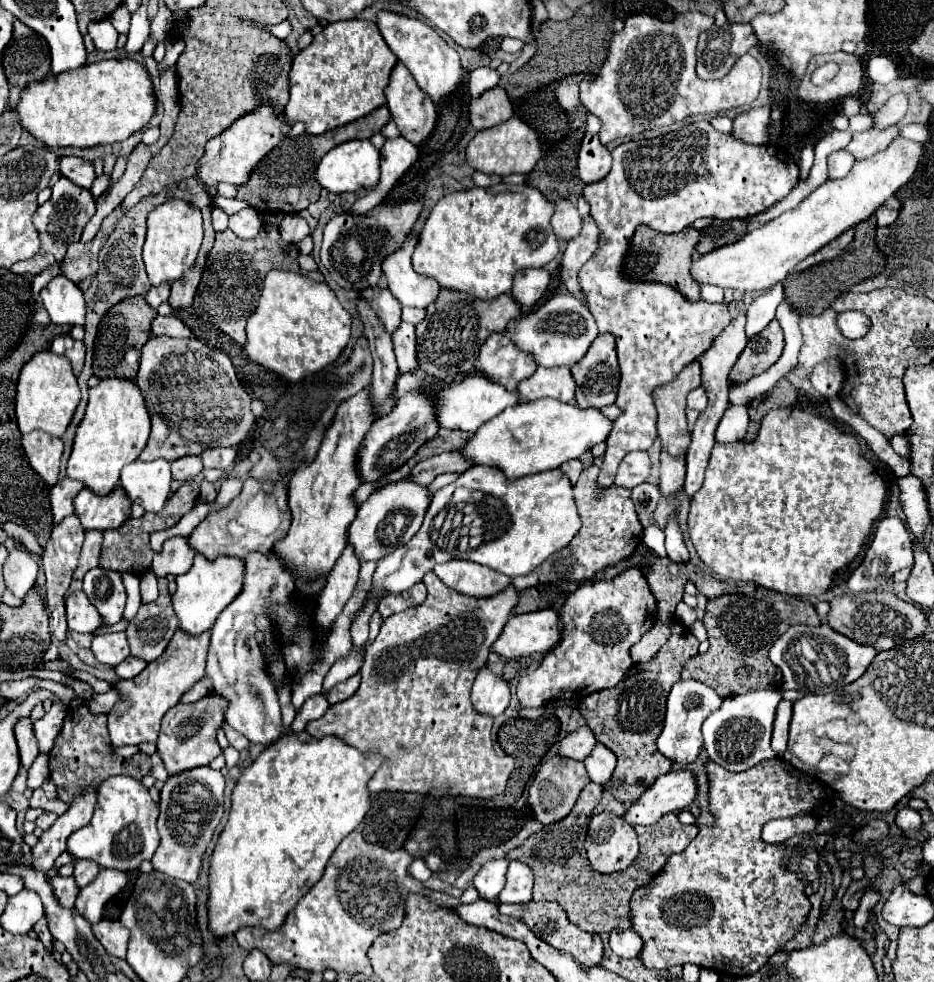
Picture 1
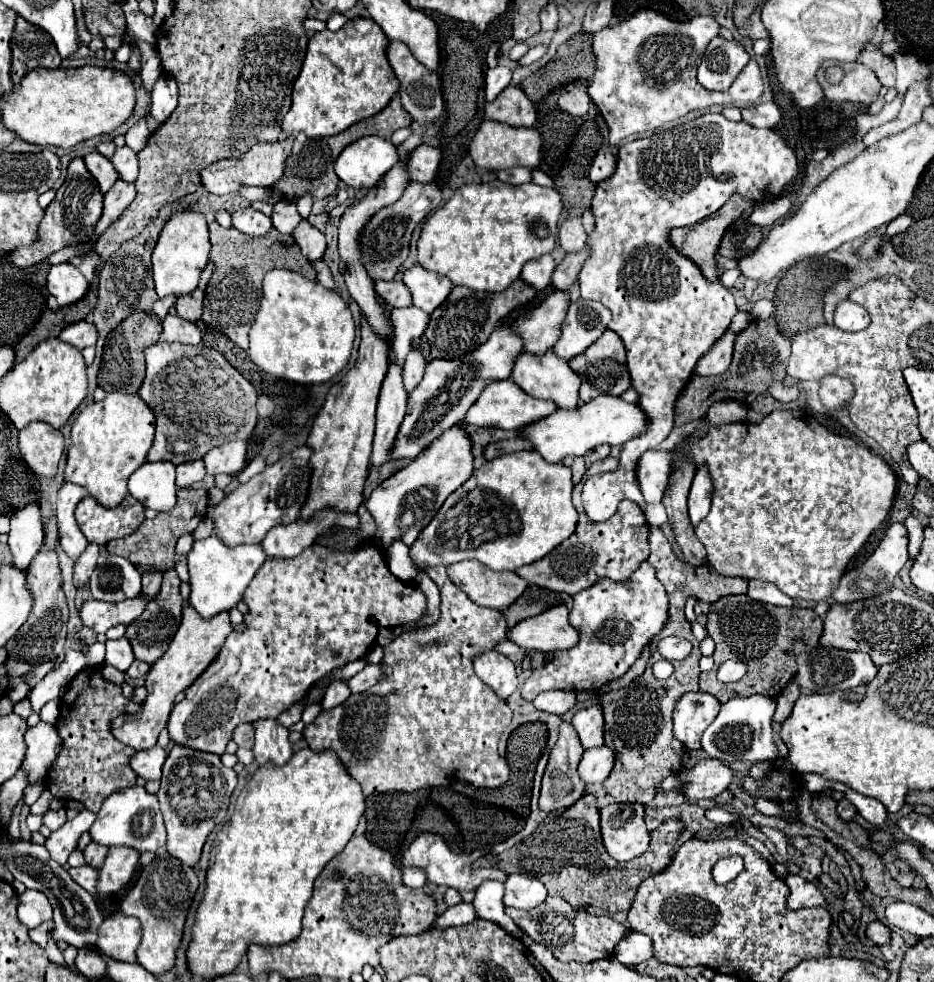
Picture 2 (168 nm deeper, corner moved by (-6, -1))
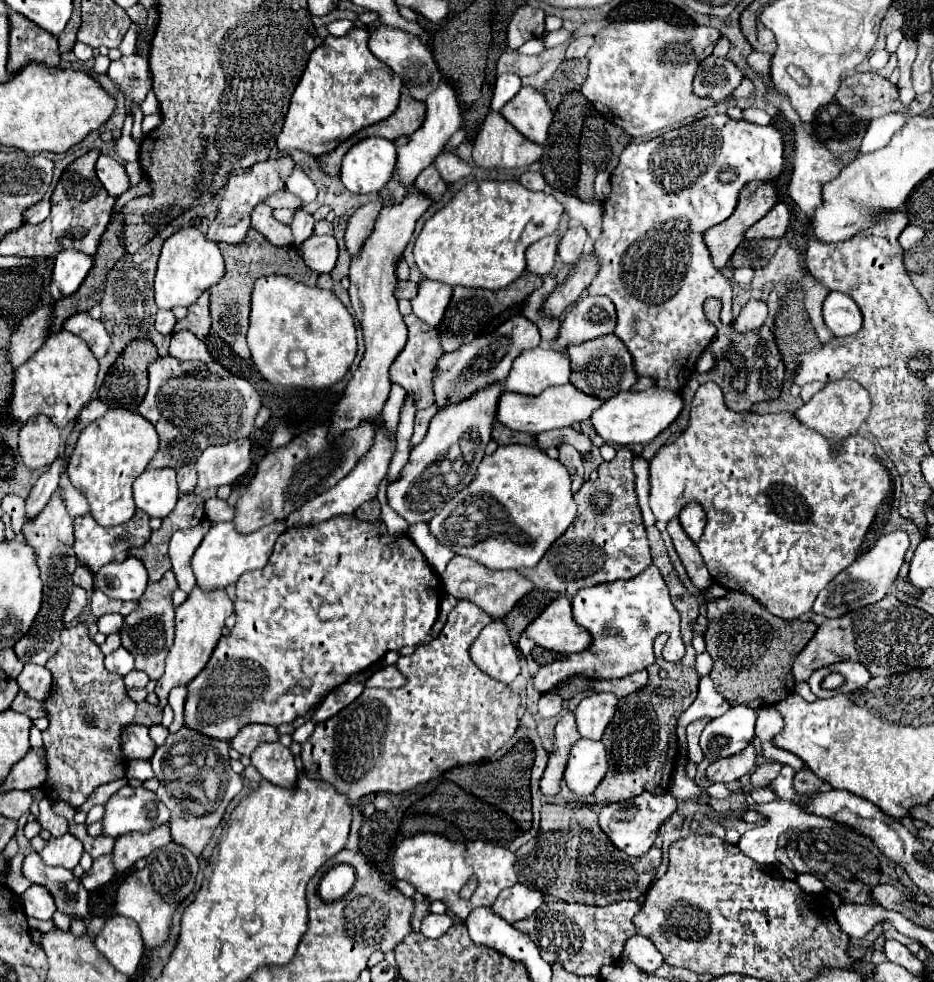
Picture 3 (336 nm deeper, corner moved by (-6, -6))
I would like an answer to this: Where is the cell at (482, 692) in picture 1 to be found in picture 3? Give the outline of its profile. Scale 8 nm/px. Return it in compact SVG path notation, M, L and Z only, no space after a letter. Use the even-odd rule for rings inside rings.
M499 620L481 630L469 648L469 656L479 670L503 684L511 684L519 676L521 660L517 648L513 646L505 624Z

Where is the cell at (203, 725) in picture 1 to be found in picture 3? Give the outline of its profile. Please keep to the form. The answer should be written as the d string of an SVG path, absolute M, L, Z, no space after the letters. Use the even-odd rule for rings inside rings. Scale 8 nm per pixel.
M347 516L347 518L327 520L327 524L319 524L317 528L303 528L303 530L293 528L293 530L283 532L277 538L277 544L269 558L269 564L265 564L265 568L261 568L257 572L247 572L237 582L237 600L235 600L237 622L235 622L233 630L219 640L219 644L217 644L211 660L203 668L203 672L199 672L199 676L195 676L195 680L187 684L185 726L191 730L197 730L199 734L205 734L213 740L231 742L235 738L235 734L251 722L271 724L271 726L281 726L285 722L293 722L297 716L303 716L309 708L319 704L319 700L325 694L329 694L333 688L343 684L351 674L363 672L365 668L369 668L371 664L381 660L389 650L399 650L403 646L421 644L427 638L433 622L437 620L439 598L441 598L441 582L437 580L435 572L427 564L425 556L417 550L417 546L409 540L407 534L391 536L391 542L389 542L387 526L381 520L375 524L369 524L369 522L357 520L355 516Z

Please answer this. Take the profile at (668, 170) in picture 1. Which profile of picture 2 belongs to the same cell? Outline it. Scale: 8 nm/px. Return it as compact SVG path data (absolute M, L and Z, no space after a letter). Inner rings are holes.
M707 113L669 131L637 139L621 145L617 153L615 173L597 183L591 211L597 219L595 231L587 237L589 259L579 273L579 287L583 299L595 299L613 311L609 329L615 331L627 349L627 367L633 387L639 391L639 403L651 419L651 427L645 435L639 435L623 445L619 457L619 469L605 475L593 475L583 485L583 507L589 519L605 521L615 511L619 501L631 499L645 509L645 499L637 487L637 459L647 449L659 447L659 443L673 429L673 407L687 381L693 375L695 363L705 355L711 345L727 331L737 305L731 291L717 279L709 283L697 265L685 257L659 257L675 255L669 247L669 231L703 221L717 209L721 209L731 195L741 193L755 203L767 203L781 195L783 187L797 175L797 157L793 149L781 139L775 129L757 129L745 121L729 121L721 113Z

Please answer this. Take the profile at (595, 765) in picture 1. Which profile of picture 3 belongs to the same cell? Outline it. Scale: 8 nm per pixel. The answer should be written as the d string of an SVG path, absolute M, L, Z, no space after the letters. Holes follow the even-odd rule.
M579 738L577 744L571 748L565 782L577 796L587 796L595 792L607 770L609 762L603 744Z

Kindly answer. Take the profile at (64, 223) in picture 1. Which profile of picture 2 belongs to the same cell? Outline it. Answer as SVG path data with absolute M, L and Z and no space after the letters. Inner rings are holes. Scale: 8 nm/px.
M77 157L71 161L69 169L67 169L67 179L65 183L57 189L57 197L51 201L51 205L45 209L45 217L39 223L39 243L35 243L33 247L19 247L17 251L11 251L11 263L15 263L17 267L31 267L41 263L45 257L49 257L51 253L75 245L75 243L83 243L87 239L85 229L95 229L99 217L103 211L103 193L97 187L97 181L93 179L93 175L87 171L83 157Z

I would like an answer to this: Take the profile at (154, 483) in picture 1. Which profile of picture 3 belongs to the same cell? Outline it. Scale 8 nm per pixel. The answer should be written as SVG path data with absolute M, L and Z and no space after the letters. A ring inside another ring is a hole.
M147 468L133 484L135 506L145 510L149 516L165 518L179 500L179 490L175 482L175 470Z

